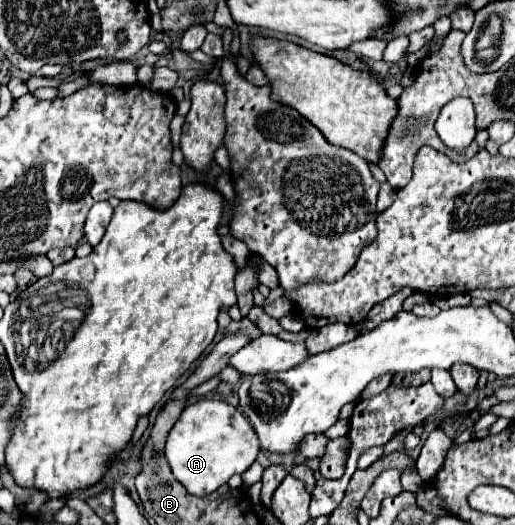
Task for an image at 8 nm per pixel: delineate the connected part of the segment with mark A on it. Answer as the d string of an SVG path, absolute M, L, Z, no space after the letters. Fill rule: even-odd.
M199 400L189 404L167 438L167 460L173 476L193 496L207 496L227 484L233 474L245 472L257 458L259 438L249 420L223 400Z

